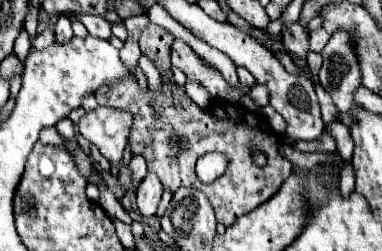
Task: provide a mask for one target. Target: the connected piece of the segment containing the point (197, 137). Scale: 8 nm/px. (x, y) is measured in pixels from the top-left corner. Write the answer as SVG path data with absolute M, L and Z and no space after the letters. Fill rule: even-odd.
M149 23L139 37L141 51L155 61L157 69L163 75L163 99L157 99L153 93L143 93L139 85L134 83L134 77L123 79L117 89L101 89L101 93L95 93L97 103L105 107L125 107L133 115L131 125L131 149L133 153L139 153L147 159L149 171L159 175L161 183L175 191L177 187L197 187L201 189L217 215L217 221L229 227L239 219L241 215L253 211L267 199L271 199L279 187L287 181L291 175L291 161L279 155L279 137L273 133L273 129L263 127L263 121L255 115L241 113L241 107L237 105L223 105L223 117L209 109L199 109L181 87L175 83L169 83L165 77L165 71L172 67L170 50L174 37L163 27ZM209 151L221 151L229 159L229 167L221 179L217 179L211 185L199 183L195 175L195 161L209 153ZM261 151L267 155L267 165L259 167L253 163L253 153Z

